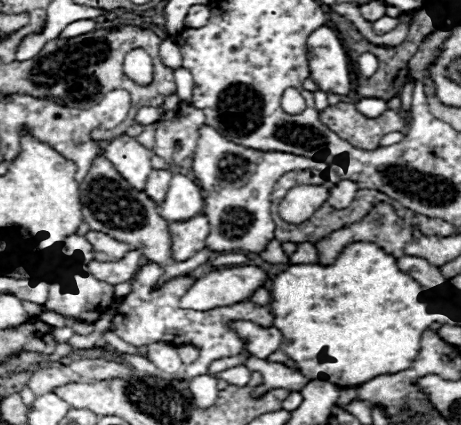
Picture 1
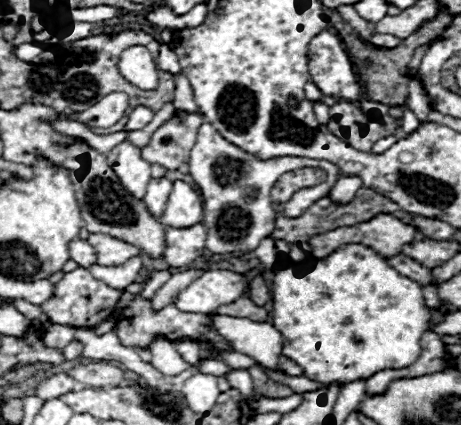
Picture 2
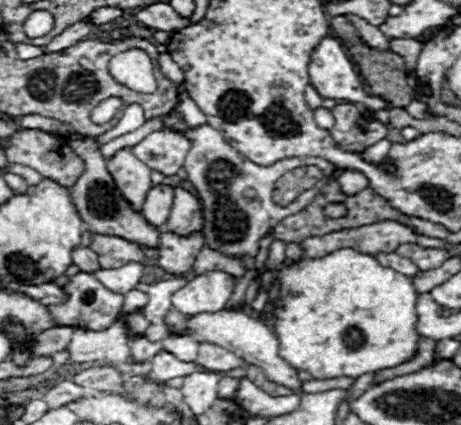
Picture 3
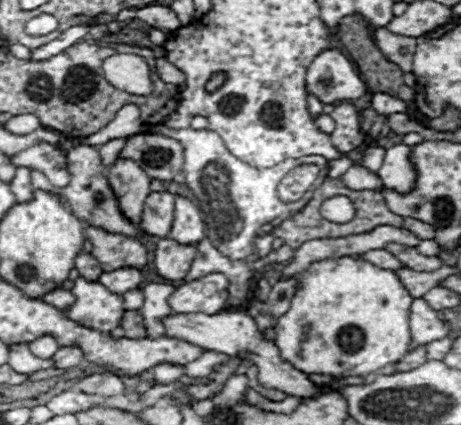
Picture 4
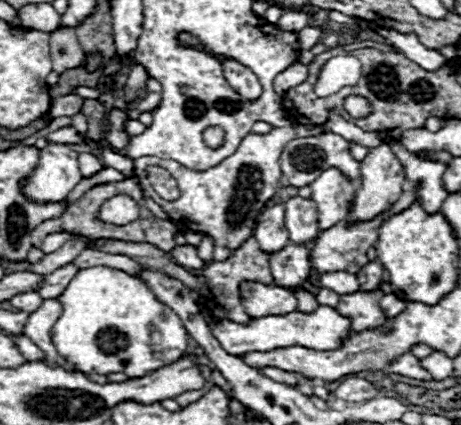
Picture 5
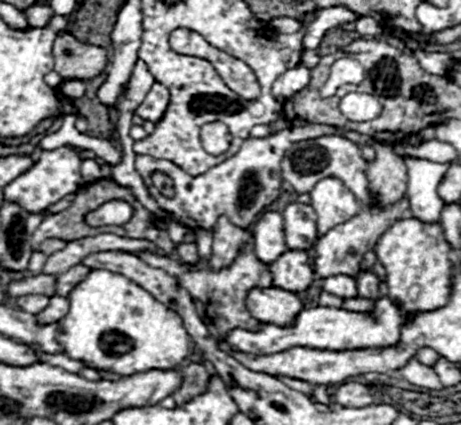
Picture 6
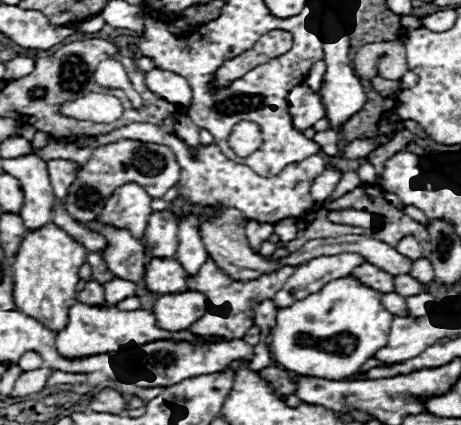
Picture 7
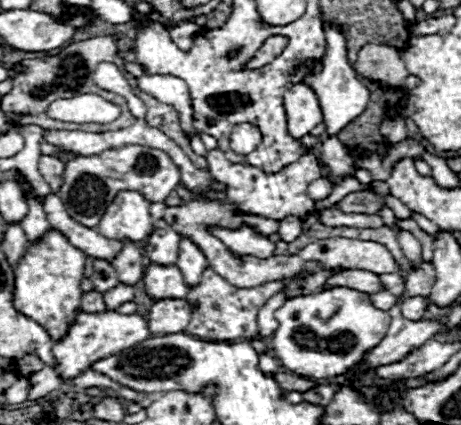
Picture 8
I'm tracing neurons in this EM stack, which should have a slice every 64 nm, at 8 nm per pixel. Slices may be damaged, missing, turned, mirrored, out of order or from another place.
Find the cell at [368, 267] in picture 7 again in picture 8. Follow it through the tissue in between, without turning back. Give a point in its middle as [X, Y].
[365, 281]

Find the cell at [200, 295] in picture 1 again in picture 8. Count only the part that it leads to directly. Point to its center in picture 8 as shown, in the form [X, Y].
[168, 316]

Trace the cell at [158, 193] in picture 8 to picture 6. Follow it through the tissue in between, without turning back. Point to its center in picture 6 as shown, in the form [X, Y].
[306, 162]

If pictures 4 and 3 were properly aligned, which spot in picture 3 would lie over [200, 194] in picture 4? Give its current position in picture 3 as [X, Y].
[200, 194]

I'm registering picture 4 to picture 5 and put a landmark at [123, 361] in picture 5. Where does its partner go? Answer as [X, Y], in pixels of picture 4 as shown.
[337, 361]

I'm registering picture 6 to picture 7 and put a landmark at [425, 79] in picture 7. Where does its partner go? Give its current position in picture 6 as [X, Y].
[35, 79]

